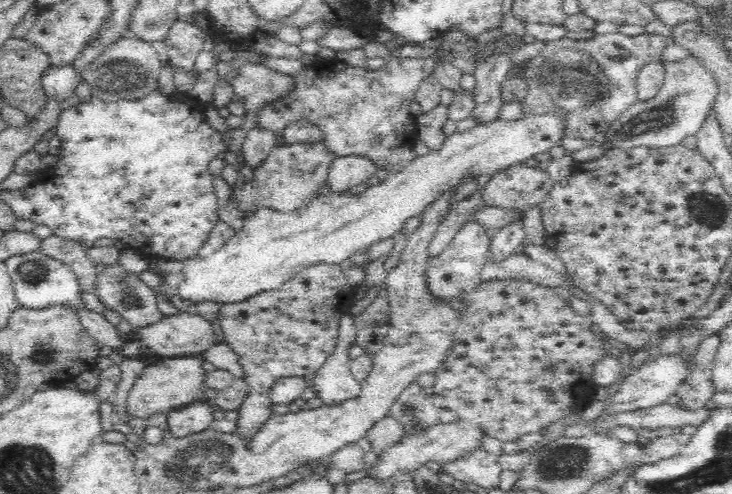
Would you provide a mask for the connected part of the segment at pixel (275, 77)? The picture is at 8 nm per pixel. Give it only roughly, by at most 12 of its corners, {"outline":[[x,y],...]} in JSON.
{"outline":[[220,61],[219,76],[244,105],[246,130],[259,109],[282,97],[290,75],[249,63]]}

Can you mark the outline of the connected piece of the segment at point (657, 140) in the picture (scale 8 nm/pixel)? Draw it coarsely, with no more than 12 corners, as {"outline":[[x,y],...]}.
{"outline":[[662,62],[663,87],[606,130],[608,149],[694,136],[715,103],[710,72]]}

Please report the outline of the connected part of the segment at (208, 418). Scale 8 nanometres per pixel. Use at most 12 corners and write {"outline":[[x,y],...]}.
{"outline":[[202,398],[172,409],[164,421],[174,438],[208,429],[210,402]]}

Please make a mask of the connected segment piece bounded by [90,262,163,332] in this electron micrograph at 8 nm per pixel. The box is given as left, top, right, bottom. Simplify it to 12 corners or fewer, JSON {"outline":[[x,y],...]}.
{"outline":[[119,262],[96,272],[96,298],[130,323],[158,322],[156,296]]}

